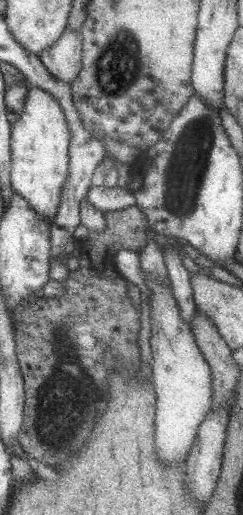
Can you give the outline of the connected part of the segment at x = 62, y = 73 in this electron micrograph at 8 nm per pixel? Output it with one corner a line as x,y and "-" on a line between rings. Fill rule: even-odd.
65,27
61,37
41,51
38,58
53,79
70,84
80,70
82,51
79,31

